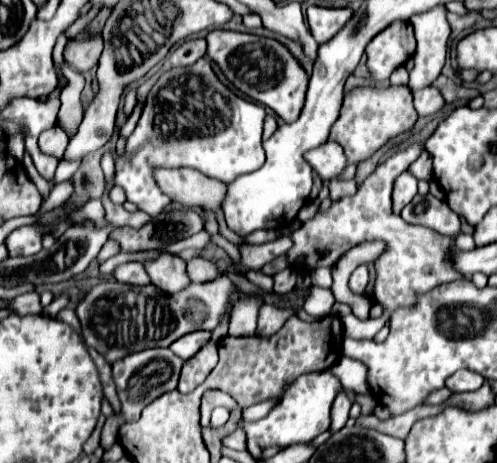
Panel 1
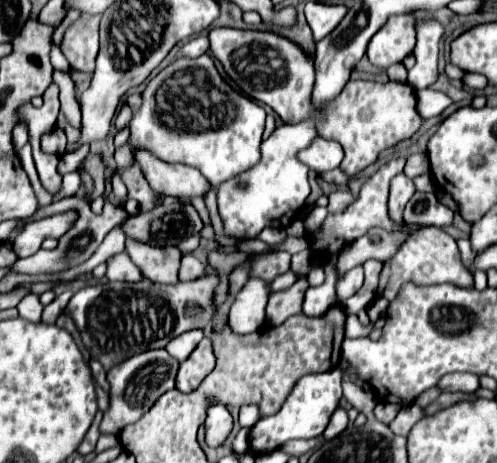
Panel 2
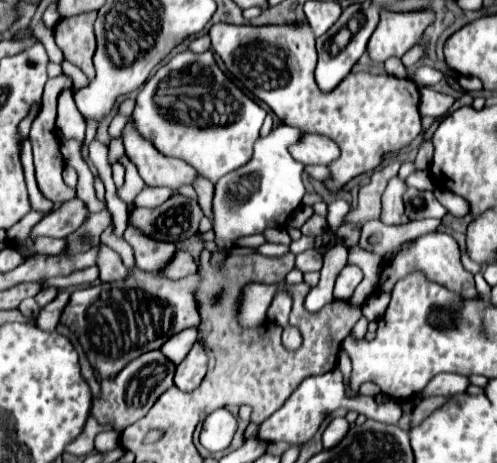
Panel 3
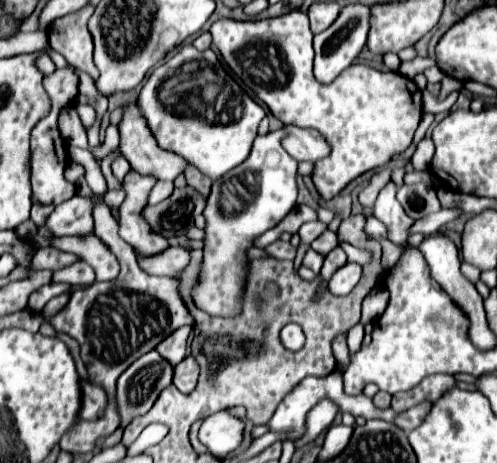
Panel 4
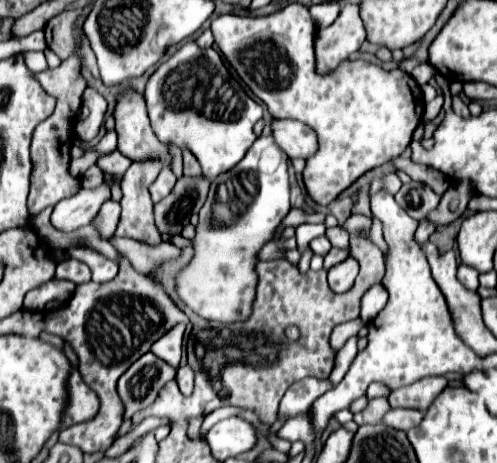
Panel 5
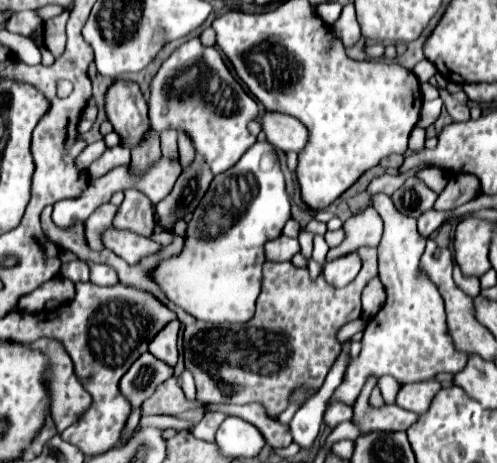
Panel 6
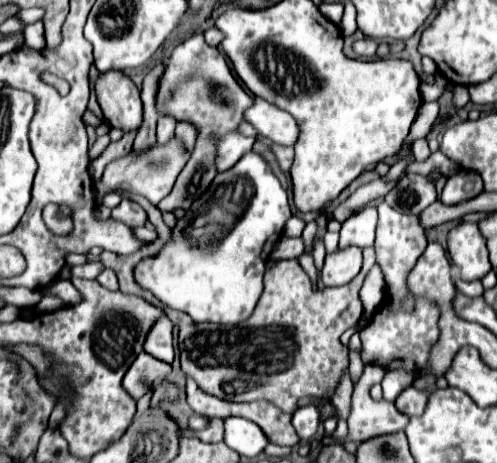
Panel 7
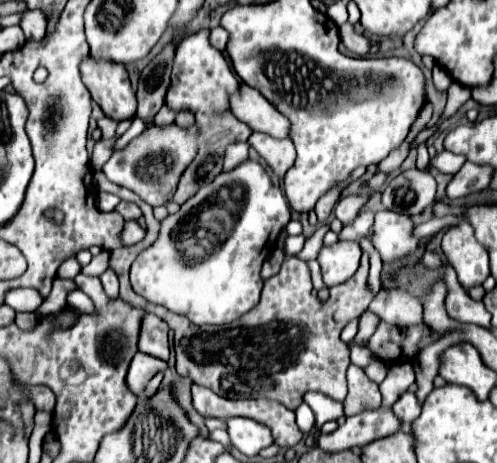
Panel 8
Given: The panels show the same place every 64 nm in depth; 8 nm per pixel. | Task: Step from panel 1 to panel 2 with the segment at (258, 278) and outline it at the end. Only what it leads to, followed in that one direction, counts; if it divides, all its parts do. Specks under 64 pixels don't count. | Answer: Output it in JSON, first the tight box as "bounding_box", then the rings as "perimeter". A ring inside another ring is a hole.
{"bounding_box":[266,278,308,326],"perimeter":[[[300,278],[292,288],[282,290],[282,292],[272,292],[266,308],[266,318],[270,324],[278,326],[282,324],[288,316],[298,314],[302,310],[302,300],[294,298],[294,290],[304,290],[308,286],[306,278]]]}

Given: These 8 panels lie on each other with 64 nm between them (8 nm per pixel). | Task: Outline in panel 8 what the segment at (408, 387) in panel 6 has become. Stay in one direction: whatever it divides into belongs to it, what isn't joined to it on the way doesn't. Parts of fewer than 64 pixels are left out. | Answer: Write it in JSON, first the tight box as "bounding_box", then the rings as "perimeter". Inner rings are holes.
{"bounding_box":[392,392,422,424],"perimeter":[[[404,392],[392,408],[392,412],[396,412],[396,416],[400,416],[400,422],[408,422],[408,424],[412,420],[416,420],[416,416],[420,416],[420,410],[422,410],[422,404],[410,392]]]}

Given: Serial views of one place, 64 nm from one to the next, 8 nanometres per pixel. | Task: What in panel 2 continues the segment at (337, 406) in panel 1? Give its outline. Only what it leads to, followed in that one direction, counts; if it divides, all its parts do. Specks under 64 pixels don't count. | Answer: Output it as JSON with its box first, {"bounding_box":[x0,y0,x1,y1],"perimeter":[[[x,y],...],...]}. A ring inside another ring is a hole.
{"bounding_box":[324,408,348,440],"perimeter":[[[338,408],[338,410],[332,414],[328,428],[324,430],[324,440],[332,440],[332,438],[336,438],[336,434],[344,432],[344,428],[346,428],[346,426],[348,426],[348,416],[346,416],[346,410]]]}

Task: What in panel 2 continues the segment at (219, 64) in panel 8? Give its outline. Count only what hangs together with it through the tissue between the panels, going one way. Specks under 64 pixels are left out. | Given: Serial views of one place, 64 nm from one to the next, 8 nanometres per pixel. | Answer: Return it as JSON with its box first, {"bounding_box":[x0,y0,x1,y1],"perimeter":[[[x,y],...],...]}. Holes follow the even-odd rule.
{"bounding_box":[128,54,266,186],"perimeter":[[[210,54],[198,56],[196,60],[176,58],[172,64],[168,64],[166,68],[162,68],[162,70],[146,84],[146,88],[142,90],[142,106],[134,112],[134,116],[132,116],[132,120],[130,120],[130,132],[132,132],[132,134],[130,134],[130,140],[128,140],[130,148],[150,150],[150,152],[154,152],[160,160],[170,162],[170,164],[180,162],[180,164],[188,164],[188,166],[192,166],[192,168],[198,168],[198,170],[202,172],[202,176],[208,176],[208,182],[214,184],[214,186],[218,186],[220,182],[224,182],[224,180],[228,180],[228,178],[232,178],[232,176],[236,176],[236,174],[240,174],[240,172],[244,172],[244,170],[248,170],[248,168],[252,168],[252,166],[260,160],[260,142],[262,142],[262,132],[264,132],[264,118],[266,118],[266,112],[264,112],[262,106],[258,106],[258,104],[252,102],[250,98],[242,96],[242,94],[236,92],[224,78],[222,78],[222,80],[220,80],[220,78],[222,78],[222,76],[220,76],[220,72],[216,70],[214,60],[212,60]]]}

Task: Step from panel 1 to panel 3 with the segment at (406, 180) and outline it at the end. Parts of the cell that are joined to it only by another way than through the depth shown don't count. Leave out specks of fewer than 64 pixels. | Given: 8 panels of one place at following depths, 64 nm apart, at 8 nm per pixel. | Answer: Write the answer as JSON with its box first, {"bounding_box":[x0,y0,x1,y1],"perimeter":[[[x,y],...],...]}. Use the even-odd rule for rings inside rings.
{"bounding_box":[380,178,410,224],"perimeter":[[[392,178],[384,190],[382,196],[382,216],[380,220],[384,224],[406,224],[410,222],[408,216],[404,214],[404,202],[402,202],[402,194],[406,190],[406,182],[400,178]]]}

